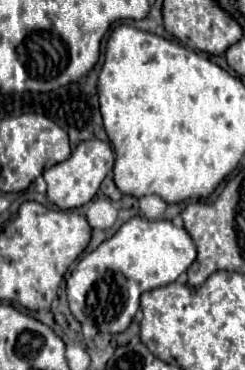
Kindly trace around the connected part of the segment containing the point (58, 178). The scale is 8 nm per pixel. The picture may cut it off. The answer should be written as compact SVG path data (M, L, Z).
M99 139L79 143L79 147L71 153L71 157L67 161L57 163L43 173L43 179L47 183L49 201L53 205L57 205L59 209L75 209L75 207L89 203L95 197L95 193L99 191L101 181L113 169L113 163L115 163L115 153L109 143L103 143Z

